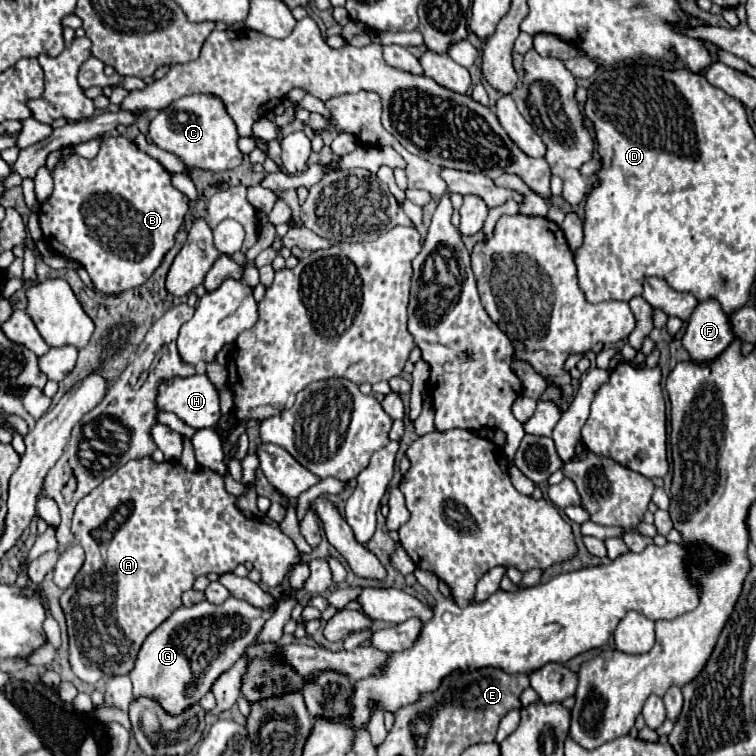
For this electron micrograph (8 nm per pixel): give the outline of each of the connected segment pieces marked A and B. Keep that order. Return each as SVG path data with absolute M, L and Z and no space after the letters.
M142 458L142 460L132 460L128 464L124 464L122 468L118 468L110 478L106 478L100 486L96 486L90 494L86 494L78 506L76 506L76 512L74 512L74 518L72 518L72 534L74 538L82 544L82 548L86 550L86 562L84 566L80 568L80 572L76 574L74 582L70 584L70 588L64 590L62 598L60 598L60 604L64 608L64 614L66 614L66 624L68 624L68 634L70 634L70 666L74 670L74 674L84 680L84 682L90 682L90 684L96 684L100 678L106 678L106 676L112 676L112 674L128 674L134 666L134 660L136 660L136 654L138 654L138 648L142 646L142 642L146 640L146 636L156 630L176 608L182 606L182 592L192 588L194 580L200 576L200 574L210 574L210 572L218 572L218 574L224 574L224 572L232 572L238 564L244 564L244 562L252 562L252 566L262 574L262 582L268 584L268 586L280 586L288 574L292 572L292 568L296 564L302 562L300 558L300 552L298 548L294 546L292 538L286 536L280 528L276 526L270 526L270 524L264 524L262 520L252 520L252 518L246 518L238 508L236 508L236 498L232 494L226 492L224 488L224 478L216 472L210 472L208 468L198 468L196 472L188 472L182 464L178 464L176 460L172 462L162 462L162 464L156 464L152 458Z
M108 136L94 160L86 160L78 154L62 156L52 170L52 178L54 192L38 212L46 242L58 254L80 262L90 274L96 290L104 294L116 294L144 284L162 264L166 252L174 246L174 236L188 212L188 198L170 184L164 166L140 152L134 142L124 136Z

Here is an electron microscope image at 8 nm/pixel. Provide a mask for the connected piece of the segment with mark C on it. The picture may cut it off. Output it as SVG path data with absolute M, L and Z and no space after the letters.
M192 94L172 102L166 110L160 110L158 116L152 120L150 138L158 148L178 156L184 164L186 174L190 174L192 170L224 172L240 166L242 162L242 152L238 150L236 124L226 114L222 100L216 96Z

